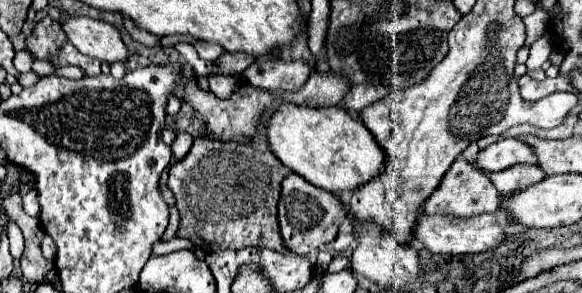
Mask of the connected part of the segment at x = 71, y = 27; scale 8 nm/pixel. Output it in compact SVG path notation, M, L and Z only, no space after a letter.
M73 17L63 25L65 35L77 47L79 53L99 59L101 63L127 63L127 47L121 41L119 31L105 21L91 17Z

